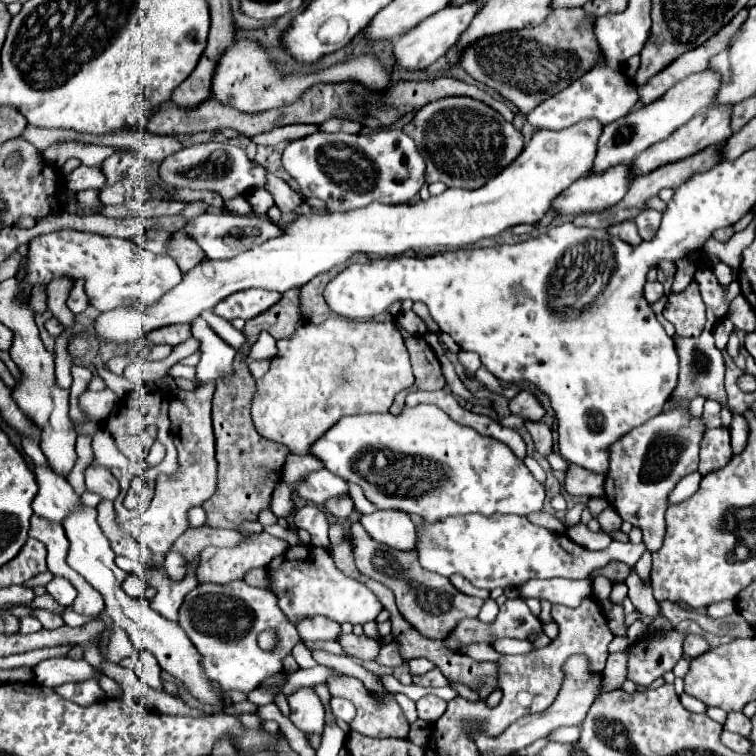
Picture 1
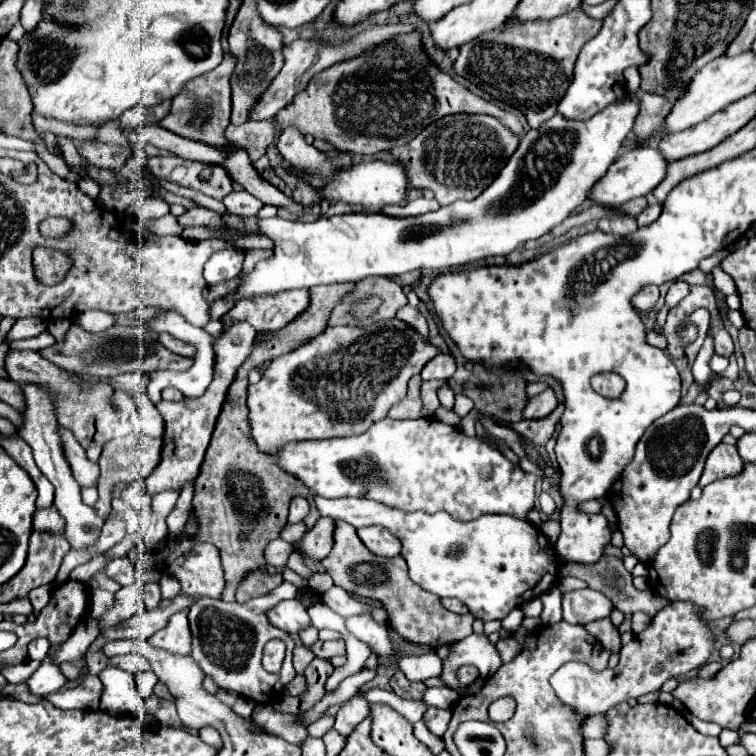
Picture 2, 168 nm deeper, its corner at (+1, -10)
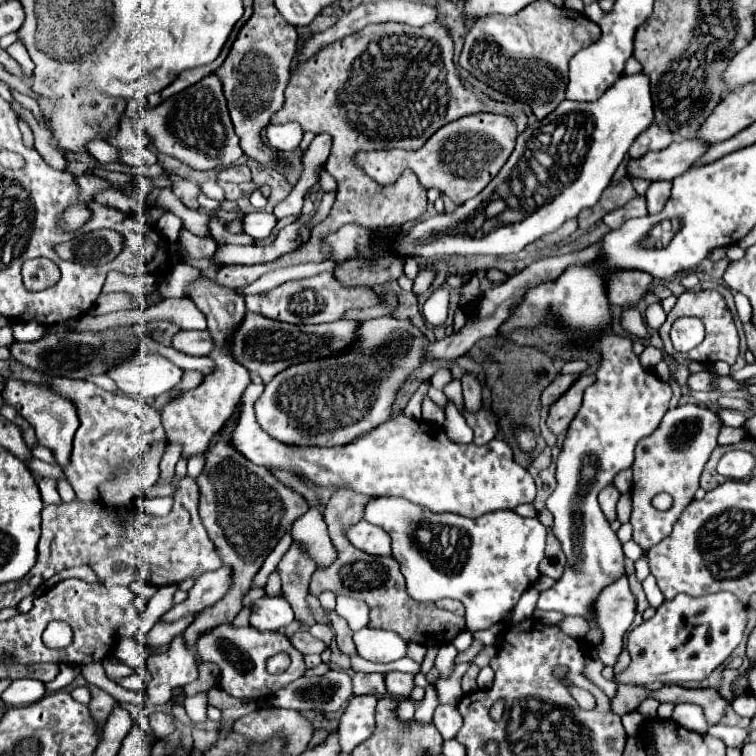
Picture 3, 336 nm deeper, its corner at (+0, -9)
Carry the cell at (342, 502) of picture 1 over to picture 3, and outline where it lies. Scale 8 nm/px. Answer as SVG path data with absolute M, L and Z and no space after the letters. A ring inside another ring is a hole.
M296 544L290 546L290 550L284 554L284 558L278 564L284 598L292 604L296 618L302 620L306 628L310 628L314 624L314 618L312 618L308 602L306 602L308 584L310 584L314 570L316 570L314 562L300 548L296 548Z

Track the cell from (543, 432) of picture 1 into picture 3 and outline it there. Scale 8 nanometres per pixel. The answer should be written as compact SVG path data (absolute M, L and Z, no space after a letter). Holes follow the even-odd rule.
M582 376L580 380L576 380L570 390L550 406L550 414L548 414L548 428L554 432L554 434L566 434L570 422L574 420L574 416L578 414L580 410L580 404L582 404L582 394L584 390L596 380L596 376Z

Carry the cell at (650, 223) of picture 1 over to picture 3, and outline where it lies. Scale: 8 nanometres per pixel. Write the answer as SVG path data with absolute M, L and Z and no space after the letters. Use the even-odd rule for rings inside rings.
M664 180L650 182L650 186L646 190L650 214L658 214L664 208L664 202L670 198L670 190L672 190L672 182L664 182Z

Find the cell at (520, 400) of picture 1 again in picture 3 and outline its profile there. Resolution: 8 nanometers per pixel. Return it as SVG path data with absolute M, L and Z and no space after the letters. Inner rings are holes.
M560 374L550 386L546 386L546 390L542 392L542 406L552 406L570 386L572 382L580 378L580 374Z

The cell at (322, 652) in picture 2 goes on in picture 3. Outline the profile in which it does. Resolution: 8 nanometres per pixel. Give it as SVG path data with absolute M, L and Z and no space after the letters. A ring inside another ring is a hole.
M298 630L290 636L290 642L302 654L322 654L326 650L326 646L320 640L316 640L308 630Z

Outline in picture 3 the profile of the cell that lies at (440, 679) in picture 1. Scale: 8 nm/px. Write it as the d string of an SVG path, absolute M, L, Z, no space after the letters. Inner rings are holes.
M386 672L384 674L384 684L388 694L396 696L396 698L410 698L410 692L414 688L414 674L408 672Z

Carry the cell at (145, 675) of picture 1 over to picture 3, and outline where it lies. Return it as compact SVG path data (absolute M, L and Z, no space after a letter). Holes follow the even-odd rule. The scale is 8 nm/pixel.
M132 672L130 676L126 676L126 678L120 678L120 682L118 682L122 688L128 688L128 690L134 690L134 692L144 692L144 688L146 688L146 684L142 682L142 678L136 674L136 672Z

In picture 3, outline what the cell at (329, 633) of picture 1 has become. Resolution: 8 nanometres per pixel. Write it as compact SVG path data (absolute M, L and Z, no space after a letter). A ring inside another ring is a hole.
M262 596L252 602L252 612L250 612L250 626L254 626L260 632L266 630L280 630L288 626L294 620L294 612L290 604L280 596L270 598Z

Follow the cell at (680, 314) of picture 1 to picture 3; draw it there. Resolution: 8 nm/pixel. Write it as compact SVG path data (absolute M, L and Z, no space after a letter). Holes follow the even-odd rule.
M716 290L684 292L684 294L678 298L676 306L670 310L666 322L664 322L664 324L660 326L660 330L658 330L660 338L664 340L666 352L668 352L670 356L674 356L674 358L686 358L682 352L676 352L676 350L672 348L672 342L670 342L670 336L668 336L672 322L674 322L676 318L682 318L682 316L696 316L696 318L700 318L700 320L704 322L705 328L705 338L701 344L690 350L689 360L701 363L725 361L730 364L730 366L736 362L736 358L738 358L738 346L740 346L740 344L738 344L738 330L736 330L736 324L734 324L734 320L732 320L730 308L726 306L726 300L722 298L720 292L716 292ZM730 346L732 346L732 350L730 350Z

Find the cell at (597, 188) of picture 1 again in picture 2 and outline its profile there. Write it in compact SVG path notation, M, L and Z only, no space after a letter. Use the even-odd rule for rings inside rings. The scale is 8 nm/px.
M653 147L621 153L617 157L617 161L611 163L605 177L599 179L599 183L595 183L595 187L591 187L591 195L587 195L587 199L601 207L619 207L635 197L643 197L649 191L653 191L659 185L659 181L665 177L665 167L667 167L667 161Z

